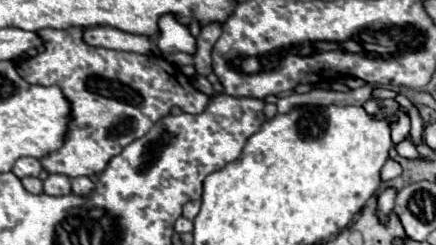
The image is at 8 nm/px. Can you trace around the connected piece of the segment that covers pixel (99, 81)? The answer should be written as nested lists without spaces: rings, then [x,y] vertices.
[[[38,30],[36,32],[44,42],[44,52],[36,54],[34,58],[26,58],[16,64],[18,74],[28,84],[42,84],[42,86],[58,86],[66,100],[70,102],[70,120],[68,130],[64,136],[62,148],[46,154],[40,162],[50,174],[66,174],[70,178],[76,176],[94,176],[104,172],[108,162],[118,156],[128,144],[142,138],[160,118],[170,114],[172,106],[180,106],[188,114],[200,114],[206,110],[210,98],[196,90],[192,82],[168,60],[160,56],[146,56],[146,54],[132,54],[108,48],[92,48],[80,42],[82,30]]]

